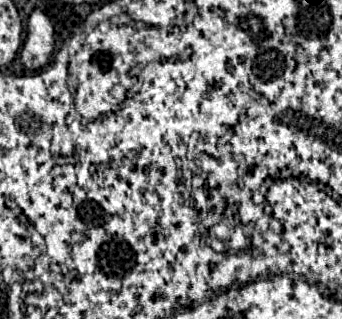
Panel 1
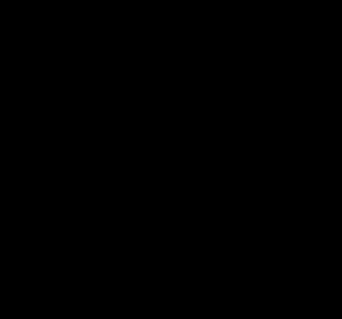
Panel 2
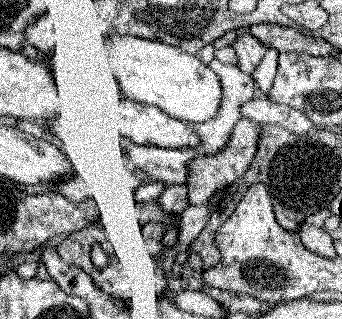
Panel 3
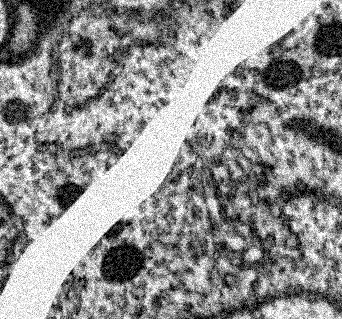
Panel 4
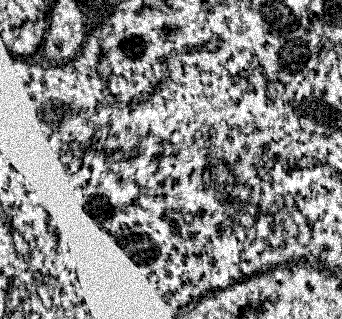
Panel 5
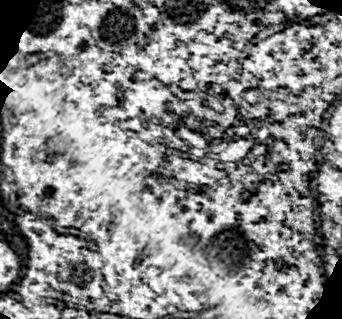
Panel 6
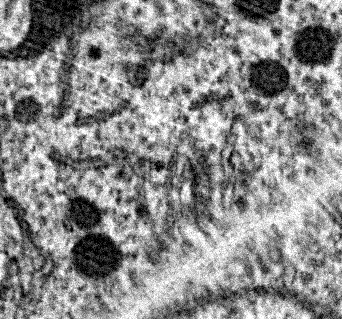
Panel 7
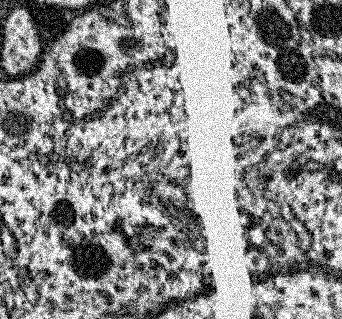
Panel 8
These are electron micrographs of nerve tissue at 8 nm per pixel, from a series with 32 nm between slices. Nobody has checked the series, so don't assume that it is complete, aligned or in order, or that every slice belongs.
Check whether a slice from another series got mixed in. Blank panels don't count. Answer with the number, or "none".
3

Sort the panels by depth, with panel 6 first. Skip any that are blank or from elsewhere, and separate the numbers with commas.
6, 7, 4, 1, 5, 8

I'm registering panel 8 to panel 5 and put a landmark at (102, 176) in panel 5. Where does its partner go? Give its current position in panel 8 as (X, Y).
(67, 184)

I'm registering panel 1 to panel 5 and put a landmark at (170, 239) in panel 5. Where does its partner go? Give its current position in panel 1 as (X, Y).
(148, 249)

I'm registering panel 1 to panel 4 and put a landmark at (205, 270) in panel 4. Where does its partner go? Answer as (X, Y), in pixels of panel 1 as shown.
(191, 259)

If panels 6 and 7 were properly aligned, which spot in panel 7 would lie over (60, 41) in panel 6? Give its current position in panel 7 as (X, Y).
(233, 27)

